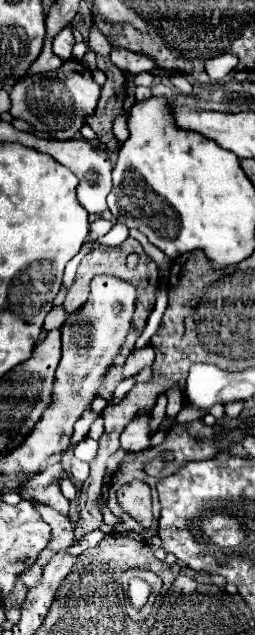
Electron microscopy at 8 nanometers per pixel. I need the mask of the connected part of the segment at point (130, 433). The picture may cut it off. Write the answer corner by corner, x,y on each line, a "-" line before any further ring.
138,412
136,418
120,434
120,446
126,452
140,452
148,448
152,440
150,422
152,422
152,412

